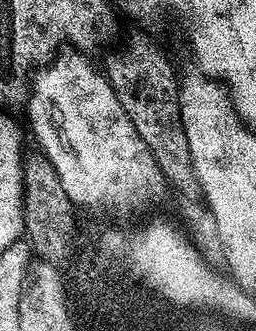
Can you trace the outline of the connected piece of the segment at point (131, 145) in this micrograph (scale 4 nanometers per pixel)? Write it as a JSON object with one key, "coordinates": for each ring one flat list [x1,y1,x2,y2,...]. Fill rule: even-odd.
{"coordinates":[[60,50,54,59,34,72,33,78,29,83,29,94,25,100,27,123,31,126,31,131,35,134,36,141,39,142,38,150,52,163,53,169,59,174,62,188,68,193,69,201,74,203,76,208,82,209,82,207,88,207,89,210,96,211,99,215,127,215,130,211,139,211,142,207,149,206,154,199,161,198,163,187,165,188,165,180,161,169,157,165,157,161,153,157,153,153,149,149,149,145,145,145,141,133,137,133,133,121,129,121,121,101,117,101,117,93,111,88,111,82,108,81,106,74,100,68,98,71,79,51,82,50]]}

